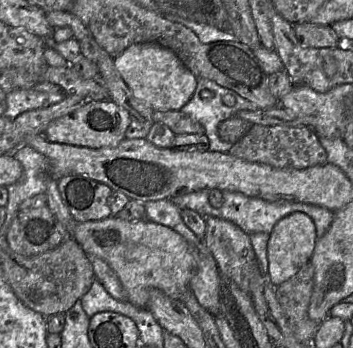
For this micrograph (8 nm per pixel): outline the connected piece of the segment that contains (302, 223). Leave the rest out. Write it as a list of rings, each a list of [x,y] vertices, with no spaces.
[[[291,214],[277,223],[268,242],[269,277],[275,287],[310,262],[317,240],[315,224],[306,214]]]

